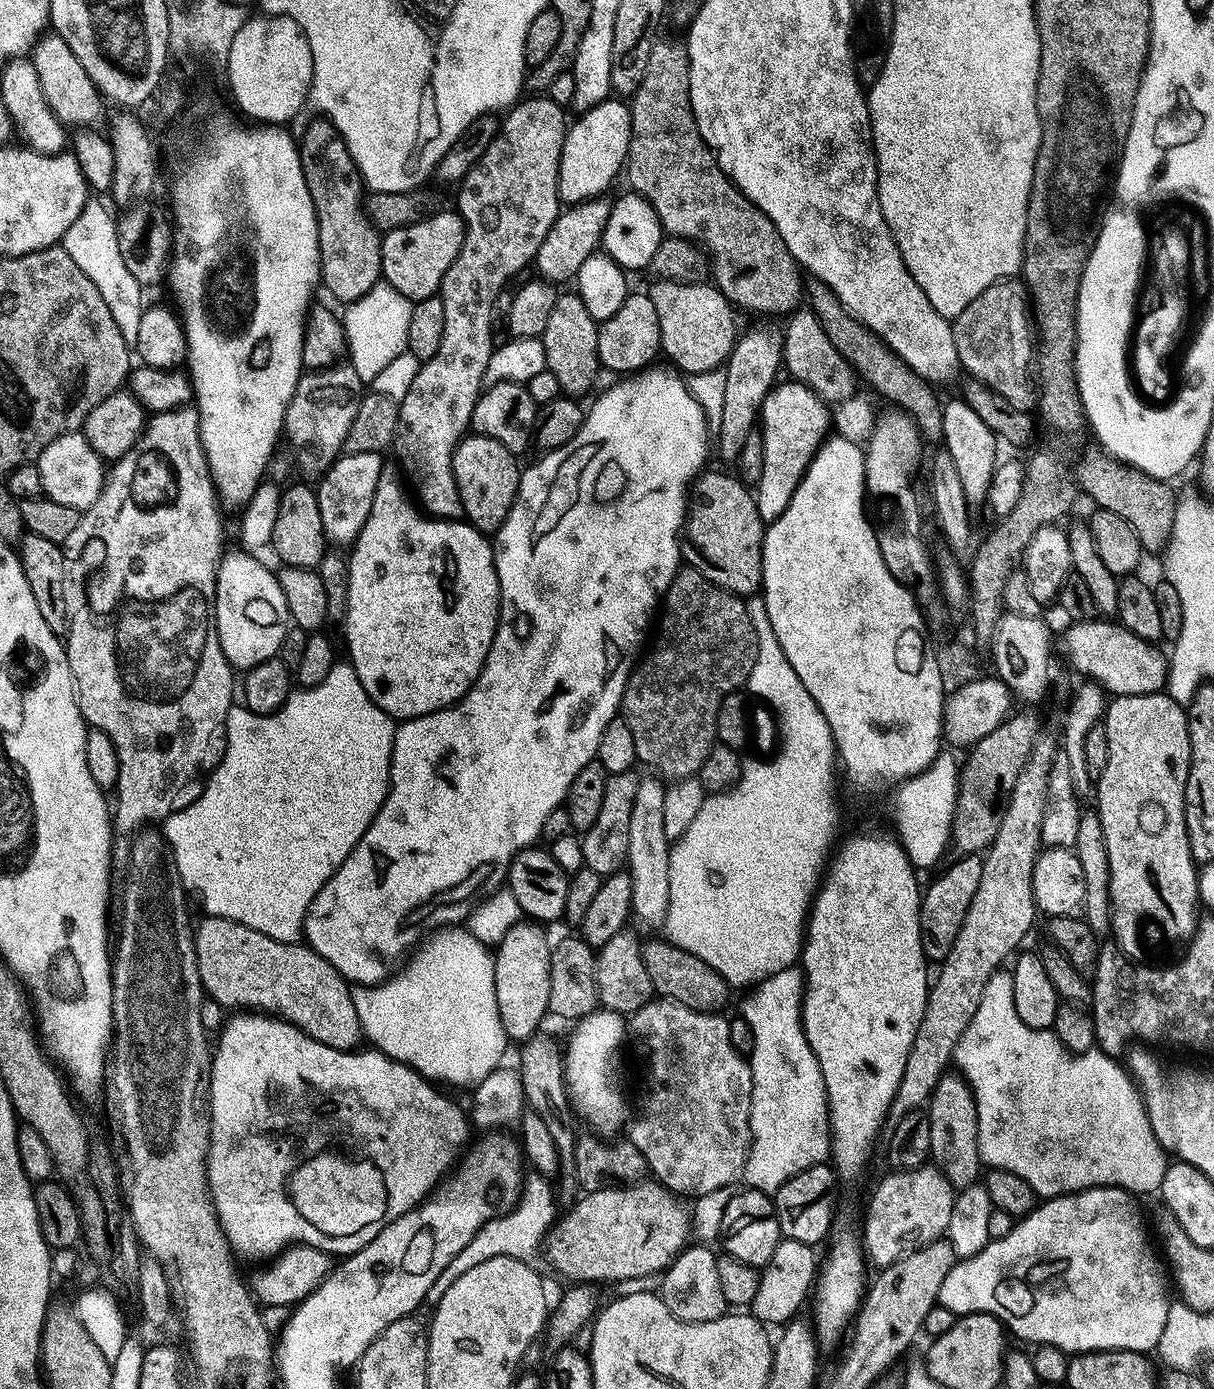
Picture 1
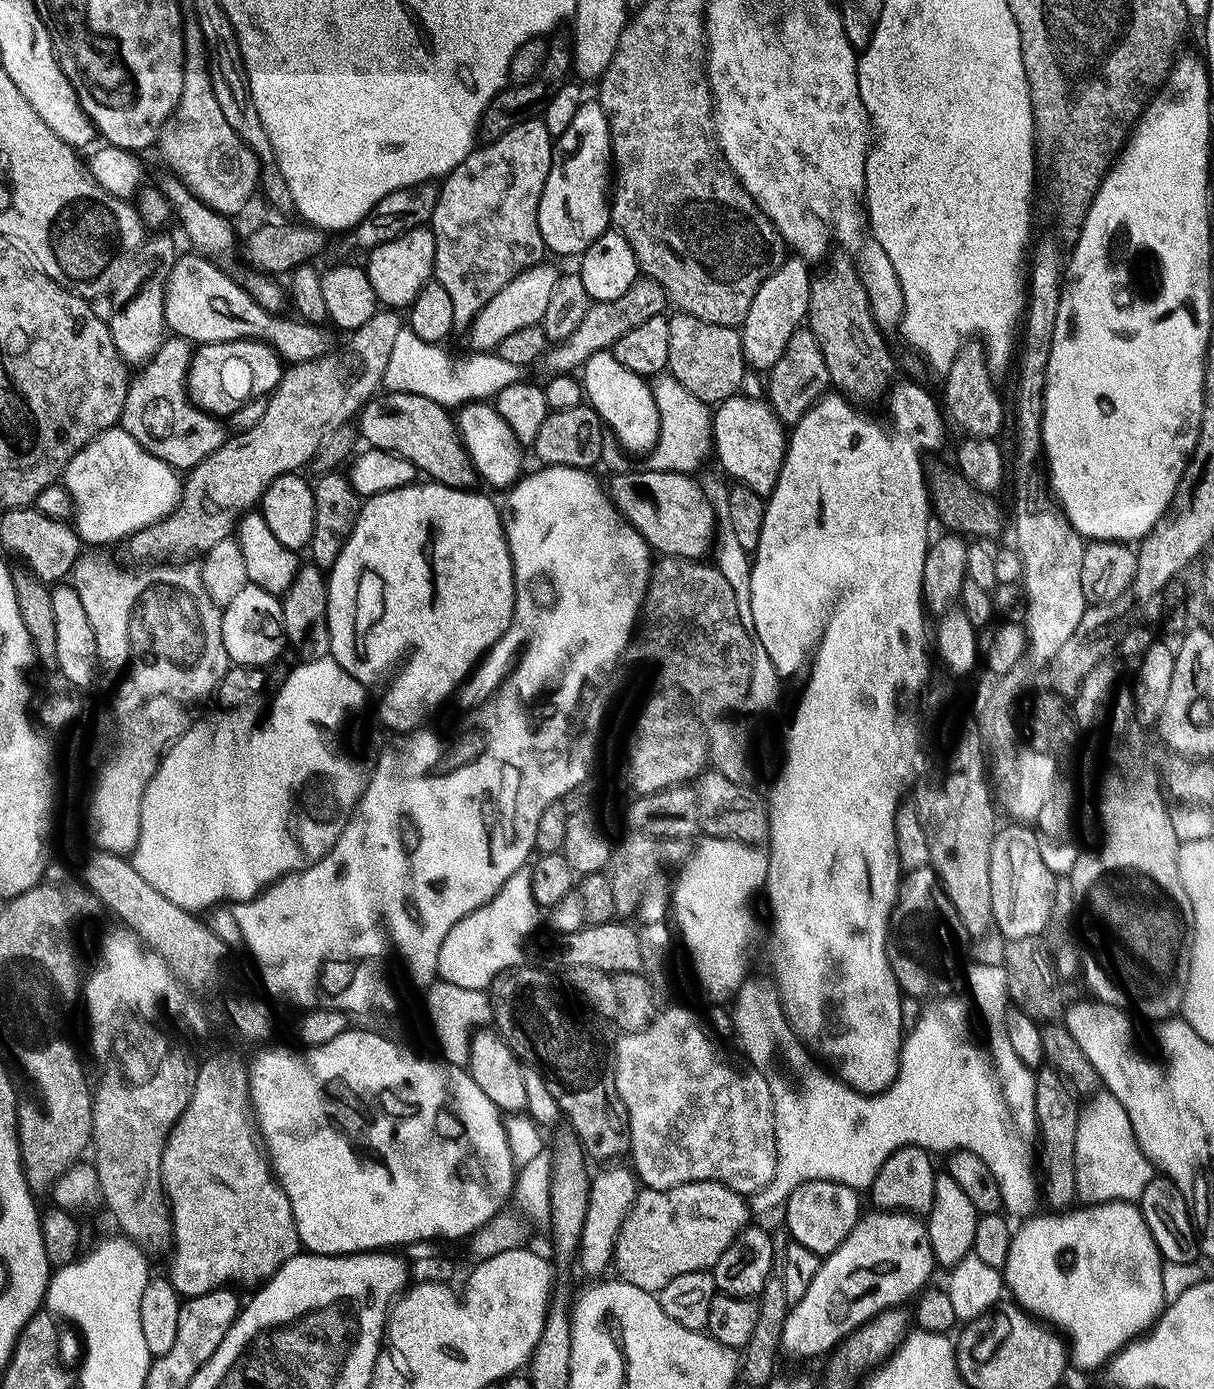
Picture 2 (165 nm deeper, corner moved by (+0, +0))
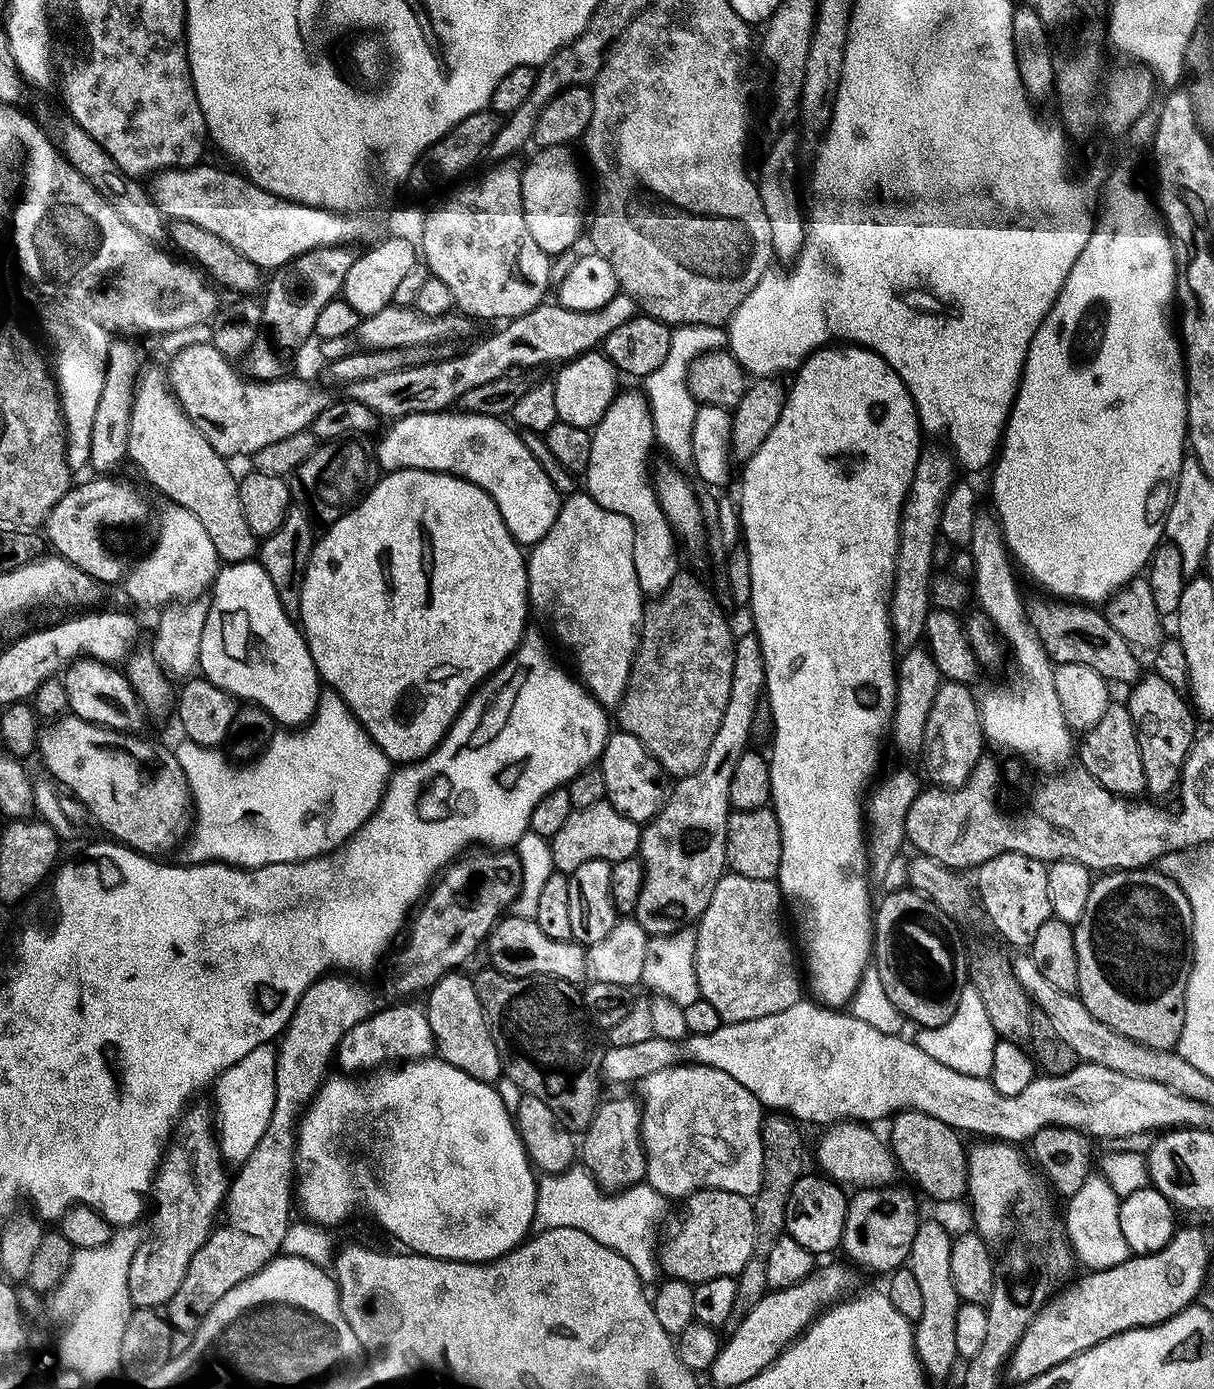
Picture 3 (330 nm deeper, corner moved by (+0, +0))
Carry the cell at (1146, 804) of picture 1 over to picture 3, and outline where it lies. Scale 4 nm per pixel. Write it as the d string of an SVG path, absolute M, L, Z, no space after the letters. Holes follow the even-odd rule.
M1145 866L1131 870L1113 870L1097 875L1091 881L1092 889L1086 898L1086 910L1082 910L1082 918L1072 928L1074 950L1076 951L1076 977L1078 986L1075 995L1106 1026L1110 1026L1118 1034L1130 1038L1139 1044L1150 1046L1154 1050L1173 1051L1182 1038L1182 1026L1186 1018L1186 982L1190 967L1190 920L1188 911L1188 897L1185 896L1183 887L1175 879L1167 880L1160 872L1155 872L1155 867Z

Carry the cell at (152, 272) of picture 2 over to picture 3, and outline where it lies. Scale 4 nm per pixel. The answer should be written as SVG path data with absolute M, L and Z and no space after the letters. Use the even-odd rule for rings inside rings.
M116 338L108 345L108 369L104 371L104 385L98 402L98 410L94 410L94 426L91 427L91 454L89 465L100 474L114 467L128 455L128 423L130 422L134 385L138 379L140 352L131 344L131 339Z

